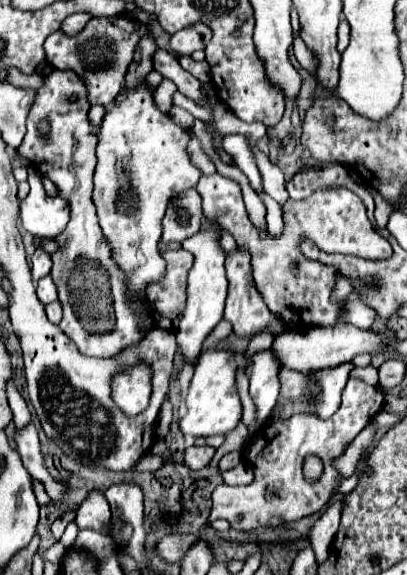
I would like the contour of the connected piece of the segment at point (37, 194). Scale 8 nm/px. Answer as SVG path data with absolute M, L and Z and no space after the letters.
M34 169L34 181L30 181L30 193L20 201L20 221L34 237L56 237L68 223L68 205L60 197L44 193L40 173Z

